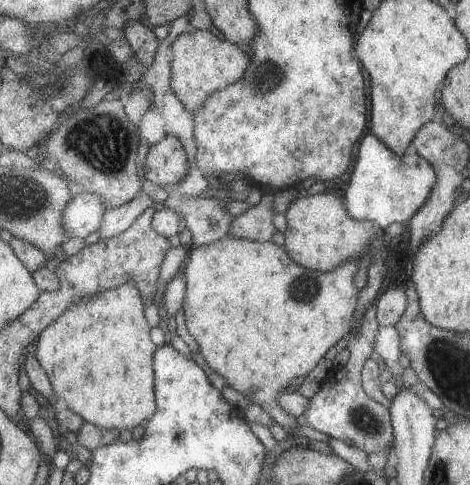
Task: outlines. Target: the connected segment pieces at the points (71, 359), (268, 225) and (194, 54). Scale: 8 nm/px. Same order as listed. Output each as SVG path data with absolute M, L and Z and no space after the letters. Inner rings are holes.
M127 283L95 297L82 299L49 325L34 344L33 352L48 372L63 406L73 409L85 422L104 429L131 431L139 424L147 424L157 412L154 358L158 346L151 340L151 326L147 322L145 308L138 286Z
M263 193L258 205L250 207L233 221L229 236L269 242L279 231L273 220L274 212L271 210L273 200L273 193Z
M191 28L189 32L183 33L173 46L172 87L192 113L202 109L212 94L240 81L251 62L249 51L226 38L219 40L209 31Z

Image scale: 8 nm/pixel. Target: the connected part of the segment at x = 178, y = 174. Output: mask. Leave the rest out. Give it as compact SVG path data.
M168 134L161 142L154 144L146 156L143 170L145 178L155 185L163 188L178 185L190 173L188 152L182 140L178 136Z

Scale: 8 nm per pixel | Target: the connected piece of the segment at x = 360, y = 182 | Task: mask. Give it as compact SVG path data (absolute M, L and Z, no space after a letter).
M370 132L362 139L358 162L346 189L349 214L360 221L369 219L383 230L393 222L409 222L432 196L438 179L436 168L426 158L414 151L398 155L376 134Z

